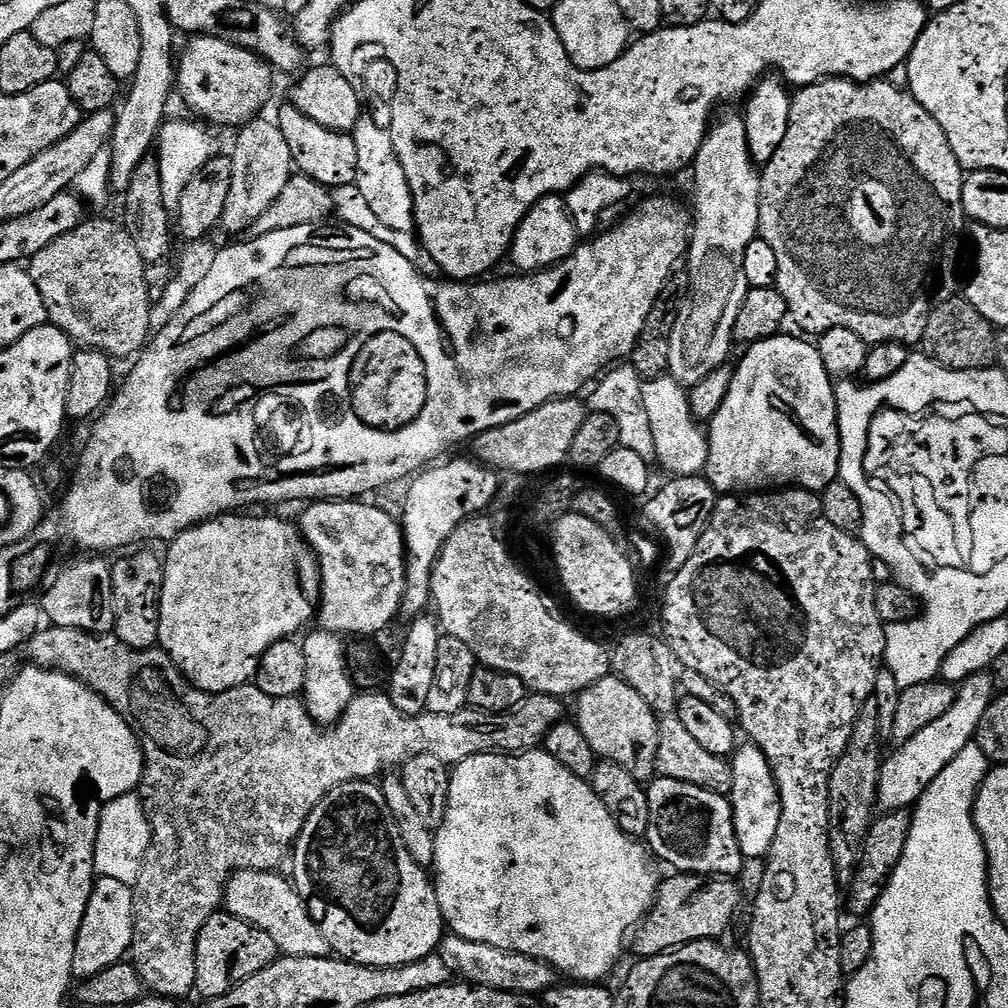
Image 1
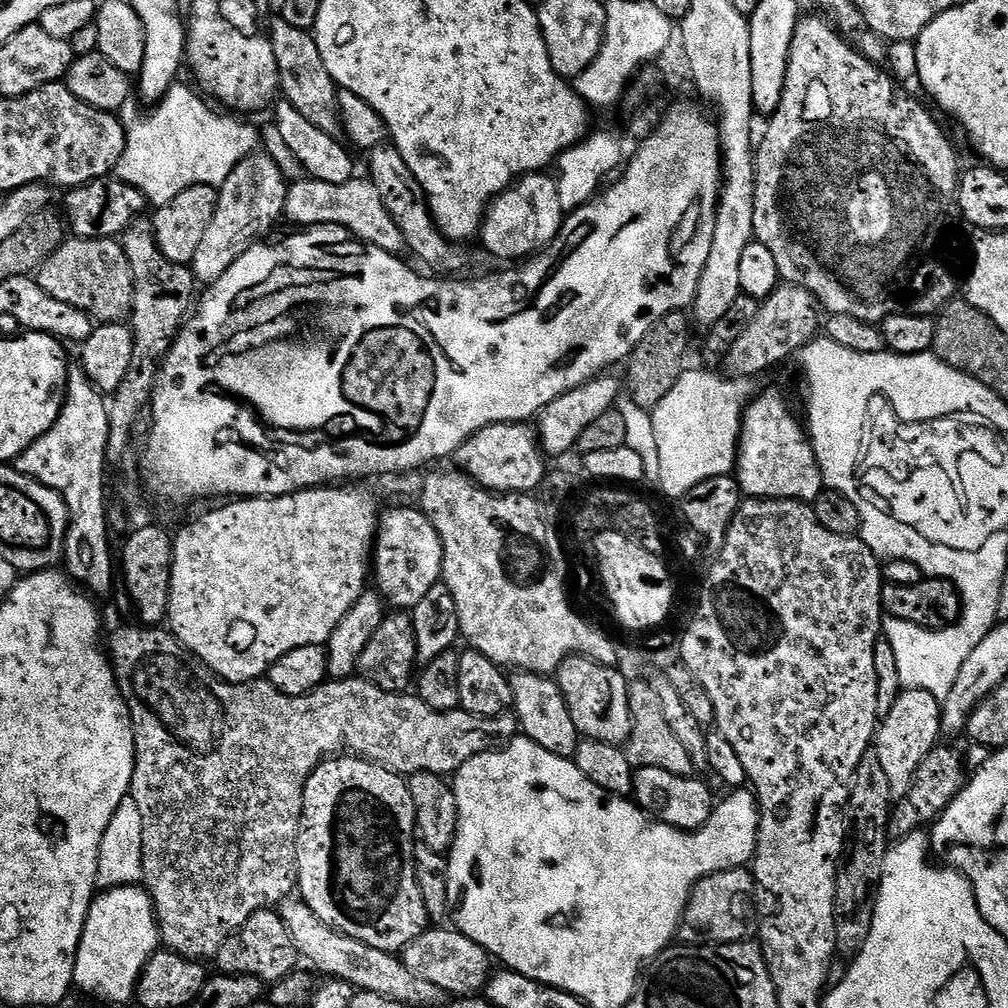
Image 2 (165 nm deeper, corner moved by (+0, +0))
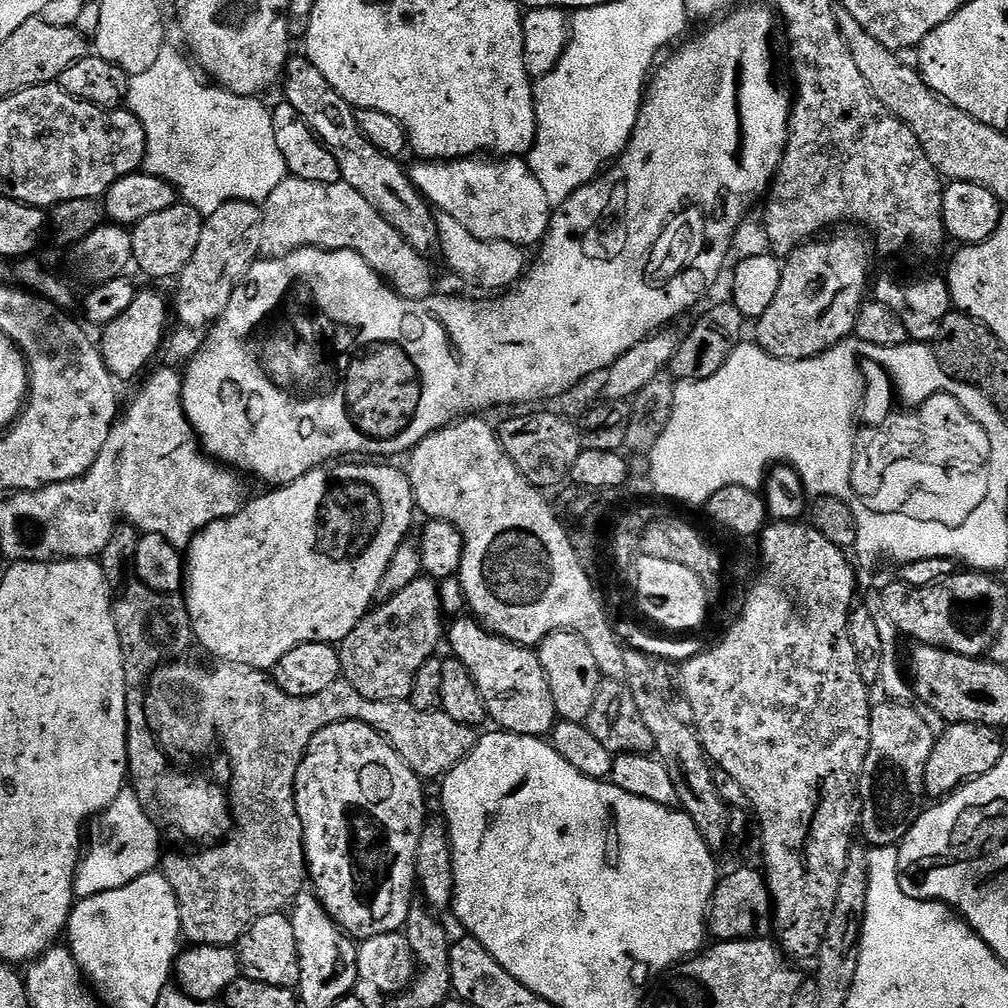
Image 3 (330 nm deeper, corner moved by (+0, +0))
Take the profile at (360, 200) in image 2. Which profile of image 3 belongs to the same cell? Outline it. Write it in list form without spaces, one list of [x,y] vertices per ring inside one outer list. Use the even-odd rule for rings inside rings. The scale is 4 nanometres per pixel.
[[[289,175],[288,179],[282,181],[278,190],[270,194],[263,201],[262,211],[262,242],[260,243],[260,256],[264,258],[279,258],[290,254],[299,248],[329,248],[330,250],[354,250],[366,258],[366,262],[374,271],[387,280],[388,285],[398,293],[411,300],[421,300],[433,295],[432,268],[428,265],[429,257],[414,250],[358,190],[354,190],[349,184],[343,182],[338,184],[323,184],[322,182],[306,182],[302,178]]]

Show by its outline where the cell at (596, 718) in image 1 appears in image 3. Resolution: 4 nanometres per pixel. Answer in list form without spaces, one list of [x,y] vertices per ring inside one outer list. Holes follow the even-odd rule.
[[[551,632],[538,645],[538,655],[542,670],[546,670],[546,682],[550,682],[550,694],[554,697],[557,717],[570,722],[587,721],[602,677],[594,653],[591,652],[590,646],[586,646],[586,638],[573,632]]]

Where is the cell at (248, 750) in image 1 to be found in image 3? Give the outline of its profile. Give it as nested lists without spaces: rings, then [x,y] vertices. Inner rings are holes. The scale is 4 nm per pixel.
[[[177,658],[167,664],[161,664],[155,672],[152,673],[147,685],[146,695],[144,696],[144,707],[148,710],[151,723],[154,725],[155,731],[158,733],[160,747],[169,754],[175,752],[185,752],[188,756],[200,756],[207,748],[212,748],[216,744],[216,736],[220,739],[220,744],[224,747],[224,756],[228,759],[228,768],[232,771],[232,785],[227,785],[226,795],[230,801],[232,810],[233,829],[228,833],[226,839],[215,845],[205,847],[197,856],[168,856],[165,855],[162,860],[162,871],[164,877],[170,882],[170,886],[174,890],[174,894],[178,898],[178,906],[180,907],[180,930],[183,939],[189,945],[193,944],[226,944],[235,945],[248,928],[258,918],[262,918],[266,914],[274,914],[275,912],[284,912],[291,905],[296,896],[306,886],[306,861],[304,859],[304,831],[302,826],[296,821],[296,775],[298,774],[298,766],[302,766],[302,758],[306,754],[306,750],[310,746],[310,742],[314,738],[314,734],[318,734],[318,730],[322,730],[326,726],[330,726],[334,722],[346,722],[347,720],[357,720],[366,726],[370,726],[374,730],[378,730],[388,740],[390,746],[394,746],[394,750],[407,764],[416,771],[417,776],[427,778],[427,776],[437,776],[443,778],[452,771],[454,766],[458,766],[470,754],[470,750],[474,750],[478,739],[477,729],[470,726],[462,726],[462,722],[454,722],[454,718],[450,718],[450,714],[446,714],[442,710],[427,712],[426,710],[418,710],[407,699],[396,701],[370,701],[362,698],[354,690],[354,686],[346,679],[339,679],[334,682],[334,686],[329,686],[327,690],[322,690],[322,694],[314,694],[310,698],[294,698],[290,694],[286,694],[276,681],[271,679],[269,673],[264,670],[250,670],[244,664],[230,664],[227,662],[213,663],[213,668],[199,668],[196,664],[191,664],[188,658]]]

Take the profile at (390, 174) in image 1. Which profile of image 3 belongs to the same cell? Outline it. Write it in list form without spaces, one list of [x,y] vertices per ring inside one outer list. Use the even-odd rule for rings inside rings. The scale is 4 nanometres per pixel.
[[[436,212],[436,243],[438,253],[444,259],[444,264],[460,280],[468,284],[477,284],[485,288],[485,293],[496,294],[507,290],[520,281],[530,264],[528,256],[521,245],[514,242],[498,242],[497,240],[483,240],[474,238],[458,218],[450,218],[450,214]]]

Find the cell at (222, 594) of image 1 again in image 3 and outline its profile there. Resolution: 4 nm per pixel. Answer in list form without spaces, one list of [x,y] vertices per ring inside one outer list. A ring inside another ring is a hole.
[[[340,462],[335,466],[325,466],[322,468],[315,468],[310,474],[306,474],[302,478],[298,478],[293,484],[285,484],[277,487],[275,490],[268,490],[265,496],[260,496],[249,499],[245,503],[244,507],[240,509],[238,514],[234,514],[230,518],[225,520],[219,520],[213,524],[207,524],[205,528],[199,532],[195,538],[193,538],[191,544],[186,549],[186,603],[188,605],[188,613],[192,619],[192,630],[195,639],[198,644],[201,644],[210,655],[216,656],[217,661],[227,662],[230,664],[244,664],[250,670],[271,670],[275,668],[276,663],[282,658],[282,654],[290,654],[290,650],[294,650],[294,646],[302,646],[306,642],[322,642],[323,644],[330,644],[333,646],[339,645],[342,640],[346,638],[348,634],[356,626],[365,615],[367,615],[370,609],[373,607],[376,600],[376,591],[378,586],[382,582],[382,574],[386,574],[386,570],[390,566],[390,558],[394,558],[394,550],[398,550],[398,546],[404,541],[409,539],[410,533],[408,532],[412,528],[412,515],[417,515],[418,509],[416,506],[416,500],[412,497],[412,487],[408,481],[407,475],[403,471],[400,472],[396,468],[391,468],[391,463],[388,462]]]

